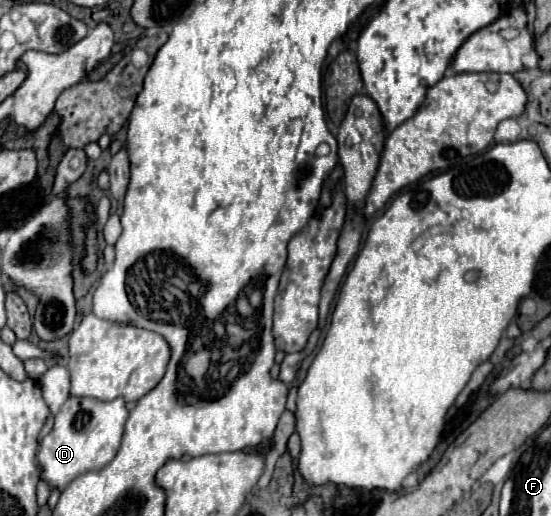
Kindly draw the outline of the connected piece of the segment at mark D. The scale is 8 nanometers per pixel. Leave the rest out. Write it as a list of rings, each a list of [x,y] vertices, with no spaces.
[[[69,397],[61,411],[55,415],[55,425],[47,437],[43,437],[37,451],[37,463],[41,467],[41,479],[45,479],[51,489],[65,489],[75,477],[87,471],[103,469],[117,453],[125,429],[129,409],[123,397],[113,401],[99,401],[93,397]]]

